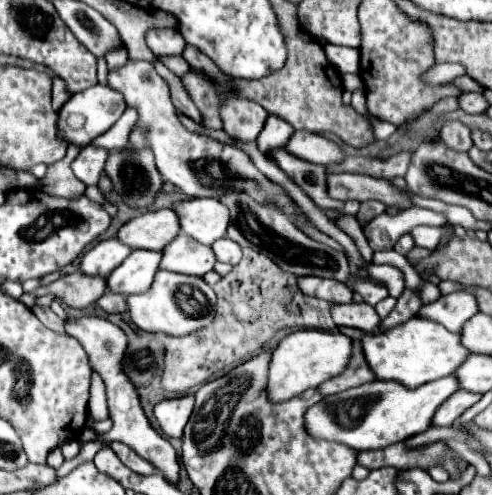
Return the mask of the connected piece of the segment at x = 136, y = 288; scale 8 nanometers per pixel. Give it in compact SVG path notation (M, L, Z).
M132 251L126 261L122 261L122 265L118 265L110 277L106 277L108 289L126 297L144 293L152 285L160 257L160 251Z

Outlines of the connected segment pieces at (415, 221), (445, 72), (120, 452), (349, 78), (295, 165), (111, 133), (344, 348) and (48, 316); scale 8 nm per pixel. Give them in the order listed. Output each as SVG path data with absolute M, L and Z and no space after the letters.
M410 207L406 211L400 211L398 215L382 213L374 217L366 227L364 233L368 237L368 243L374 251L392 249L394 243L408 231L412 231L418 225L434 225L440 227L446 223L446 217L442 213L422 209L422 207Z
M442 63L442 65L430 67L430 71L426 71L426 73L422 75L422 79L424 79L428 85L440 85L440 83L448 83L448 81L452 81L454 77L460 77L460 75L464 75L462 65Z
M116 441L116 443L112 443L110 447L114 449L114 453L120 457L120 461L122 461L128 469L132 469L132 471L136 471L136 473L142 473L142 475L154 475L154 473L156 473L156 467L154 467L150 461L146 461L144 457L140 457L138 453L134 453L134 449L130 449L128 445L122 445L120 441Z
M344 74L342 77L343 87L345 90L353 92L359 88L363 88L364 84L359 74Z
M276 149L270 155L312 197L312 201L320 209L342 209L344 207L344 201L336 201L336 199L332 199L328 195L328 189L326 189L328 173L326 173L326 167L302 161L298 157L290 155L286 149Z
M126 109L124 115L106 133L102 133L98 141L94 141L94 145L104 147L108 151L124 151L128 147L128 133L134 127L134 121L136 121L136 111Z
M294 331L280 341L274 349L272 359L268 363L268 385L266 395L272 403L288 401L310 387L318 387L326 377L334 377L342 373L346 361L350 357L352 341L342 333L328 333L328 331Z
M34 306L32 311L47 328L58 333L65 333L63 322L50 308Z

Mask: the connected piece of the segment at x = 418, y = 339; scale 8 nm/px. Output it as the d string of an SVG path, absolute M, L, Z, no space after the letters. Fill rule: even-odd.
M412 317L386 333L364 333L362 353L376 379L398 381L408 389L452 375L454 369L468 357L468 351L460 343L460 333L450 333L442 325L422 317Z

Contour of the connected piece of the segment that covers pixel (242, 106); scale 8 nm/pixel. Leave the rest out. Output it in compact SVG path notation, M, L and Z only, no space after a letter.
M224 93L222 97L222 123L224 131L240 141L256 141L258 133L264 127L264 121L268 119L268 111L262 109L258 103L248 99L238 99L230 93Z

